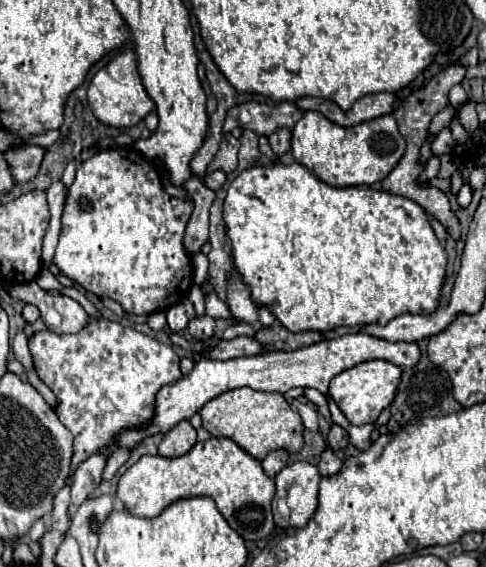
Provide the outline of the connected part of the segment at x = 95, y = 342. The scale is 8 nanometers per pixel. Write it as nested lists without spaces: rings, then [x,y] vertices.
[[[90,320],[86,328],[76,334],[54,334],[50,330],[34,332],[28,338],[28,348],[32,352],[32,362],[38,378],[56,394],[58,406],[54,408],[58,420],[74,436],[74,454],[72,454],[72,472],[96,450],[108,446],[116,432],[122,432],[130,426],[146,424],[154,414],[154,398],[160,386],[174,384],[180,372],[180,358],[172,346],[162,344],[134,328],[122,326],[110,320]]]

